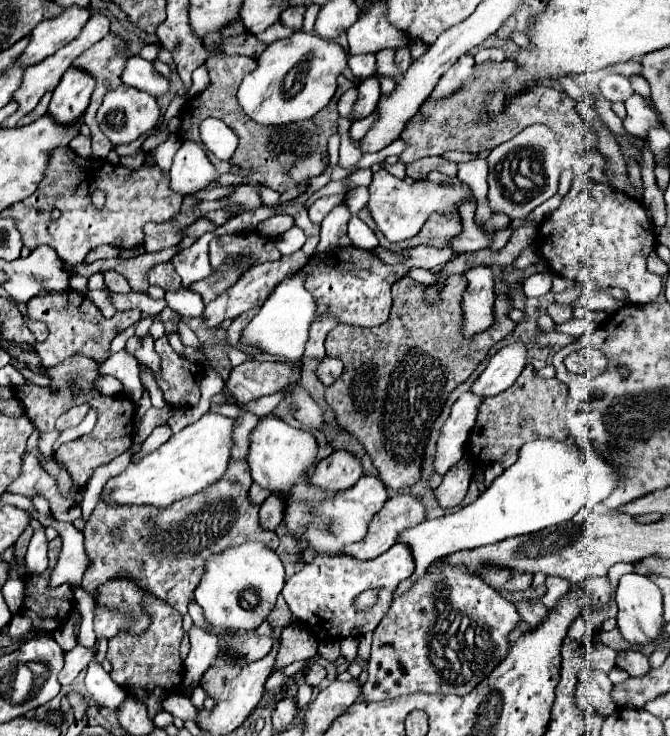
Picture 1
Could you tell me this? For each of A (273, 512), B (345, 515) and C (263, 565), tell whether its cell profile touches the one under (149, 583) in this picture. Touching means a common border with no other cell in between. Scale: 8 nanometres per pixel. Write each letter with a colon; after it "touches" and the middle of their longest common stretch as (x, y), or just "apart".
A: touches (260, 525)
B: touches (250, 471)
C: touches (225, 550)

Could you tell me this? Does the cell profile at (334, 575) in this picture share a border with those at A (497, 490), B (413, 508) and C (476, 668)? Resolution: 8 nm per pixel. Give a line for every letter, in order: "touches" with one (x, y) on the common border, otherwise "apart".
A: touches (410, 554)
B: touches (372, 557)
C: touches (383, 616)

